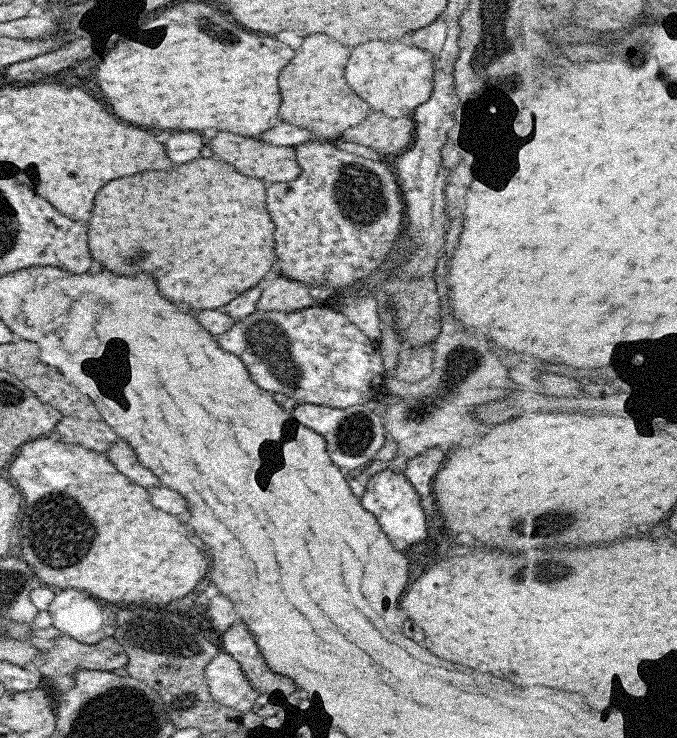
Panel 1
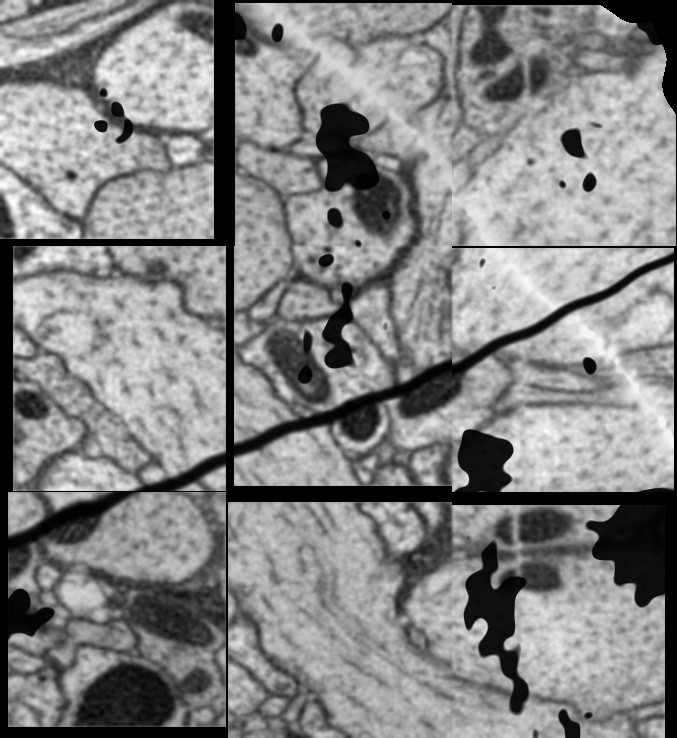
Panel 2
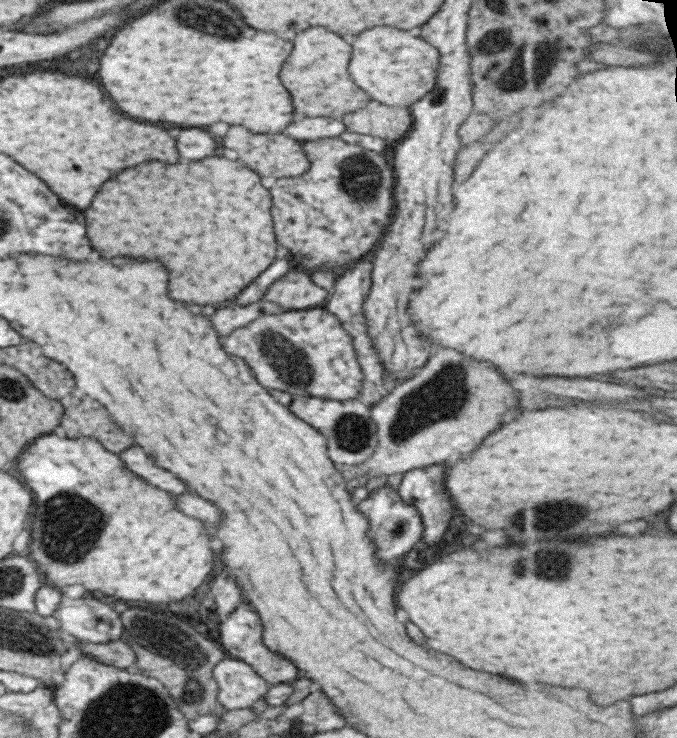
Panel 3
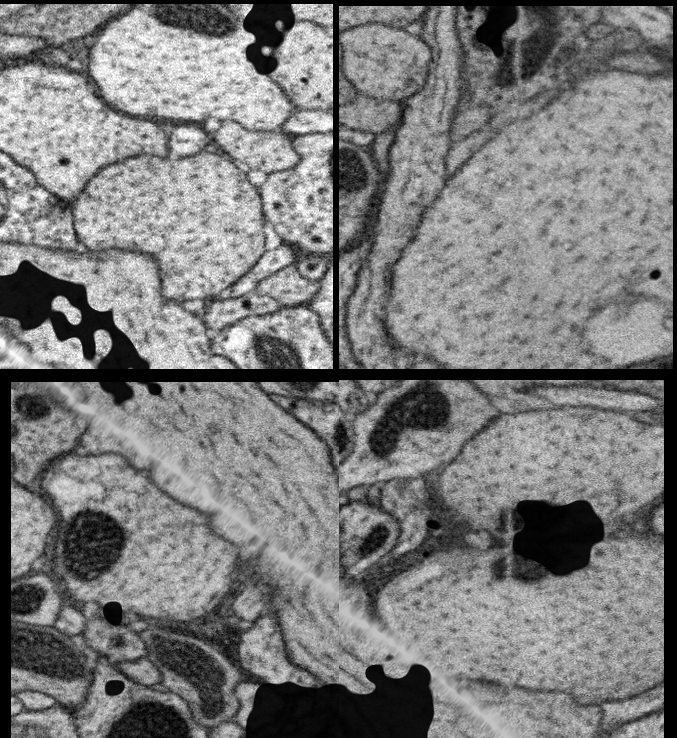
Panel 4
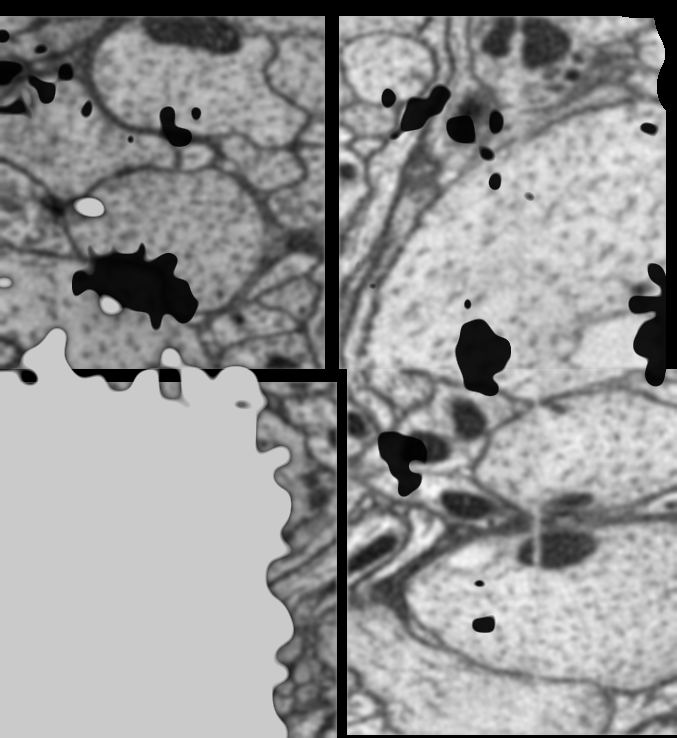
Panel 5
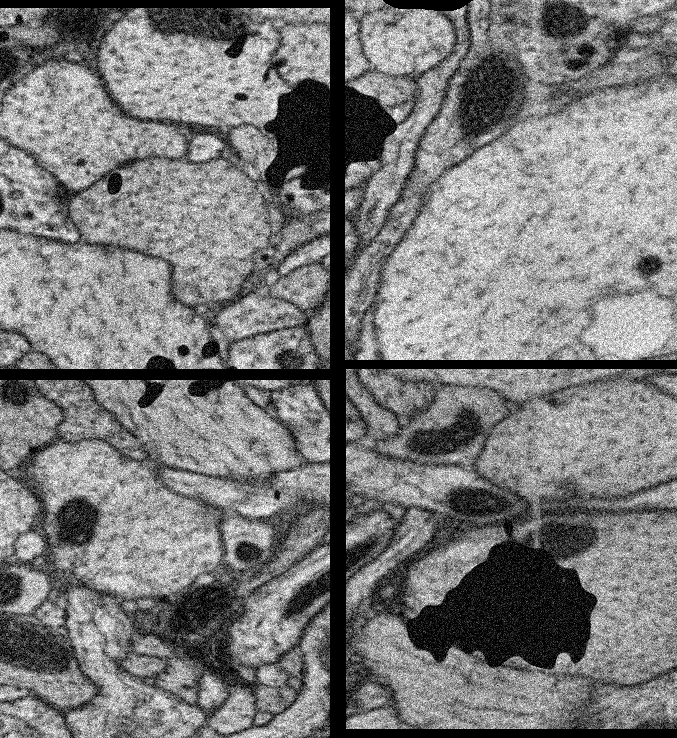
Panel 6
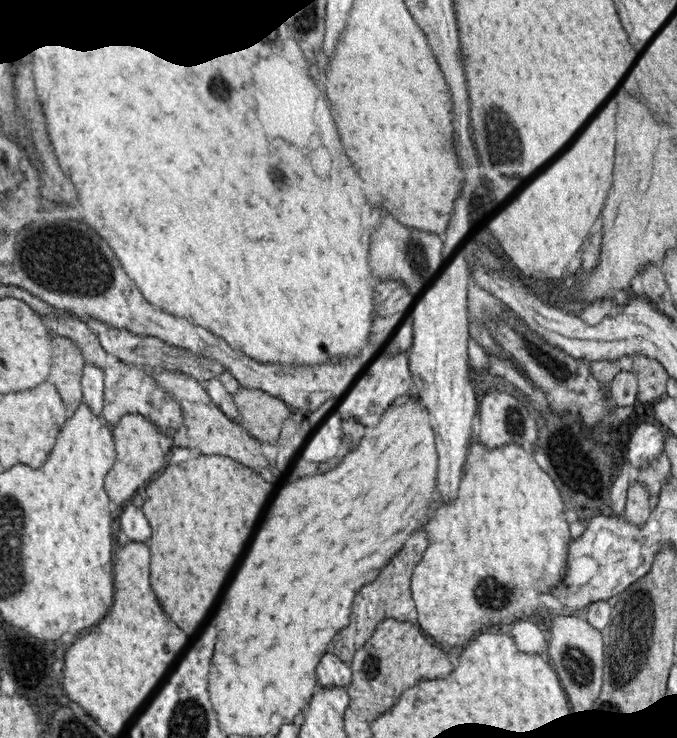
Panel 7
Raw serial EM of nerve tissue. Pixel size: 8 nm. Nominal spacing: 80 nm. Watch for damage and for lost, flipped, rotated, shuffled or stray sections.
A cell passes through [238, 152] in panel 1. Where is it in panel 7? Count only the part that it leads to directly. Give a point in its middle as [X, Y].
[139, 454]

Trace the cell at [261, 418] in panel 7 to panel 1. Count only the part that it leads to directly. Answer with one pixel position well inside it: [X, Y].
[279, 294]

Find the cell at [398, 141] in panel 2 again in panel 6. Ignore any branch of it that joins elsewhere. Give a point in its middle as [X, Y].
[385, 90]

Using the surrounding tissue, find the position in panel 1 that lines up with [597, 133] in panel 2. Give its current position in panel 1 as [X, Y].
[599, 125]

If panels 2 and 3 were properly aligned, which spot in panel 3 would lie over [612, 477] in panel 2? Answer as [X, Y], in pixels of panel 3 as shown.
[617, 483]

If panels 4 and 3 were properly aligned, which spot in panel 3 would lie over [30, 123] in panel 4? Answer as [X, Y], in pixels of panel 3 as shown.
[43, 125]

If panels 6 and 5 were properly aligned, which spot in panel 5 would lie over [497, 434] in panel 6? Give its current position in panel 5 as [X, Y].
[498, 440]

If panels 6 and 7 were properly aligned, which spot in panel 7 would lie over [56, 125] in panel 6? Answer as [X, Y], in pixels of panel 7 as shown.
[135, 680]

